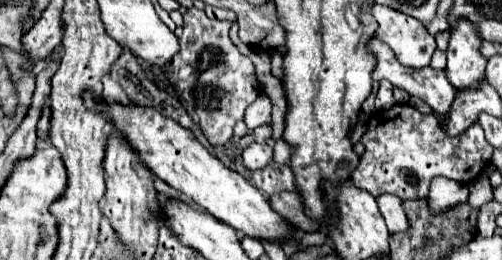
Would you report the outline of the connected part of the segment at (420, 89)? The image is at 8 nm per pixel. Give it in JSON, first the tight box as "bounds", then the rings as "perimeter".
{"bounds":[366,37,456,115],"perimeter":[[[372,37],[366,47],[368,47],[370,53],[376,57],[376,69],[374,69],[374,73],[372,73],[374,81],[388,79],[394,87],[400,87],[400,89],[408,91],[412,97],[420,97],[422,101],[426,101],[426,103],[428,103],[436,113],[440,113],[440,115],[444,115],[444,113],[450,109],[450,103],[452,103],[452,99],[454,99],[456,89],[450,85],[450,81],[448,81],[448,77],[446,77],[444,71],[438,71],[438,69],[432,69],[432,67],[410,69],[410,67],[402,65],[402,63],[394,57],[392,49],[388,49],[378,37]]]}

